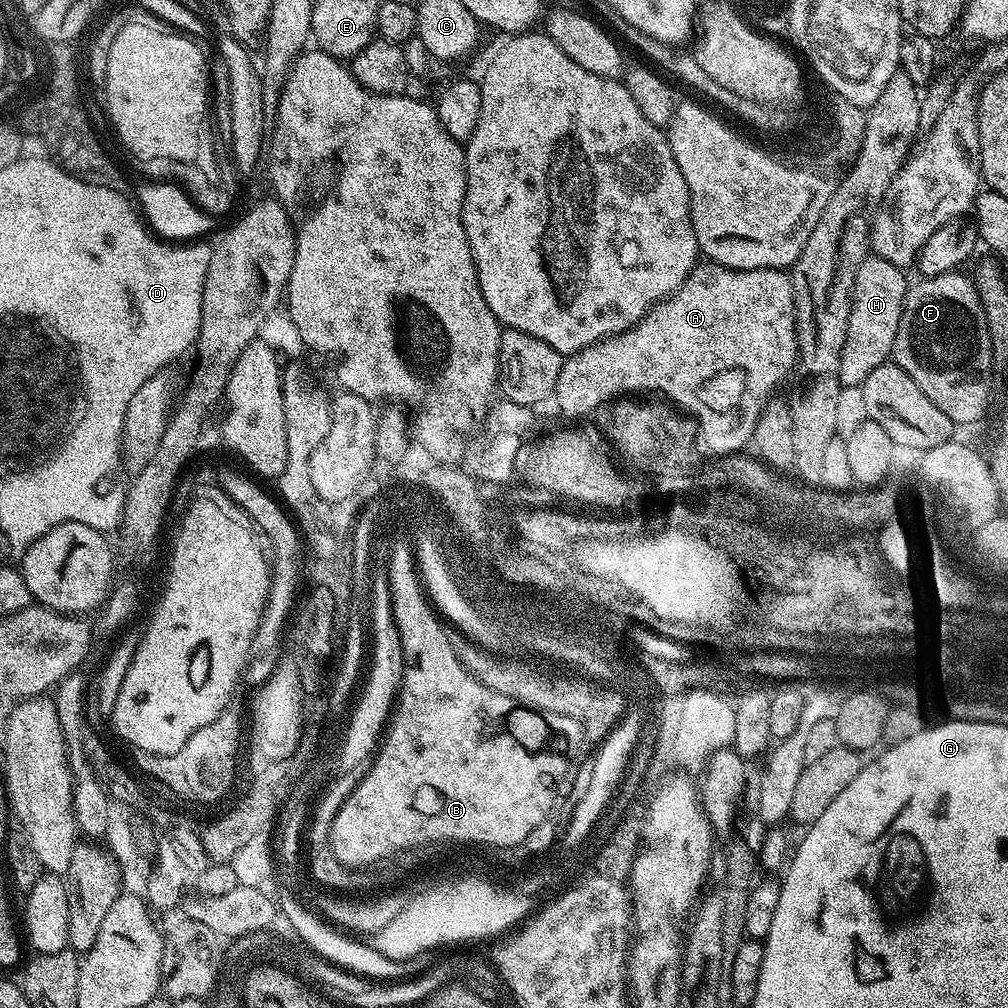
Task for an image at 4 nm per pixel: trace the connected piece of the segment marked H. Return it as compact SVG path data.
M875 254L865 256L862 266L858 266L858 274L854 278L854 290L852 291L850 326L846 326L846 342L842 346L842 358L840 359L840 382L845 389L859 389L860 385L866 382L866 378L870 378L873 370L878 370L878 366L889 363L894 338L898 334L898 318L902 318L904 296L910 287L910 280L907 280L904 275L901 268L894 266L892 262L886 262L886 258Z

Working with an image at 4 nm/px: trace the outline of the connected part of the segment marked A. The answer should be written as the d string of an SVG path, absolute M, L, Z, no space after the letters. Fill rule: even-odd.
M711 262L697 263L692 272L686 278L686 282L672 293L667 300L660 301L655 308L651 308L647 314L638 321L633 328L627 328L625 332L620 332L617 336L610 336L607 340L600 340L592 344L589 348L583 348L580 352L571 353L564 360L562 370L558 374L554 401L568 416L579 416L585 418L593 415L603 406L607 400L615 401L617 398L627 397L627 392L661 392L664 396L669 396L671 403L677 409L693 415L702 421L702 434L708 436L708 444L715 447L719 457L730 456L747 449L752 442L754 426L758 422L764 408L770 400L777 395L775 388L783 385L780 376L783 372L788 372L790 367L790 349L796 348L794 338L798 335L796 328L796 296L792 293L792 284L788 281L789 273L779 268L759 268L758 270L742 270L741 268L727 268L721 264Z

